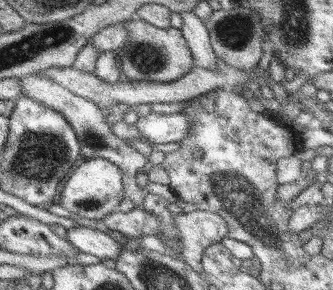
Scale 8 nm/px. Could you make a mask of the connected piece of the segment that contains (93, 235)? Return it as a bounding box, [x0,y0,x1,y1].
[65,225,122,261]

